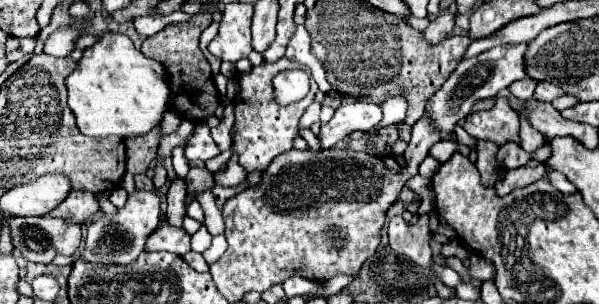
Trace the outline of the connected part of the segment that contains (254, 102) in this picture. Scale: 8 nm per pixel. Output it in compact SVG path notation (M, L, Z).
M281 57L279 61L263 61L261 65L253 67L249 73L239 73L239 93L235 97L235 125L233 125L233 145L231 151L239 155L239 165L247 171L263 171L267 165L281 153L293 149L293 139L297 137L297 123L303 115L303 111L314 101L317 89L315 81L310 83L309 95L303 101L291 103L287 107L279 107L273 99L273 77L283 69L299 69L295 61L289 61L287 57Z

